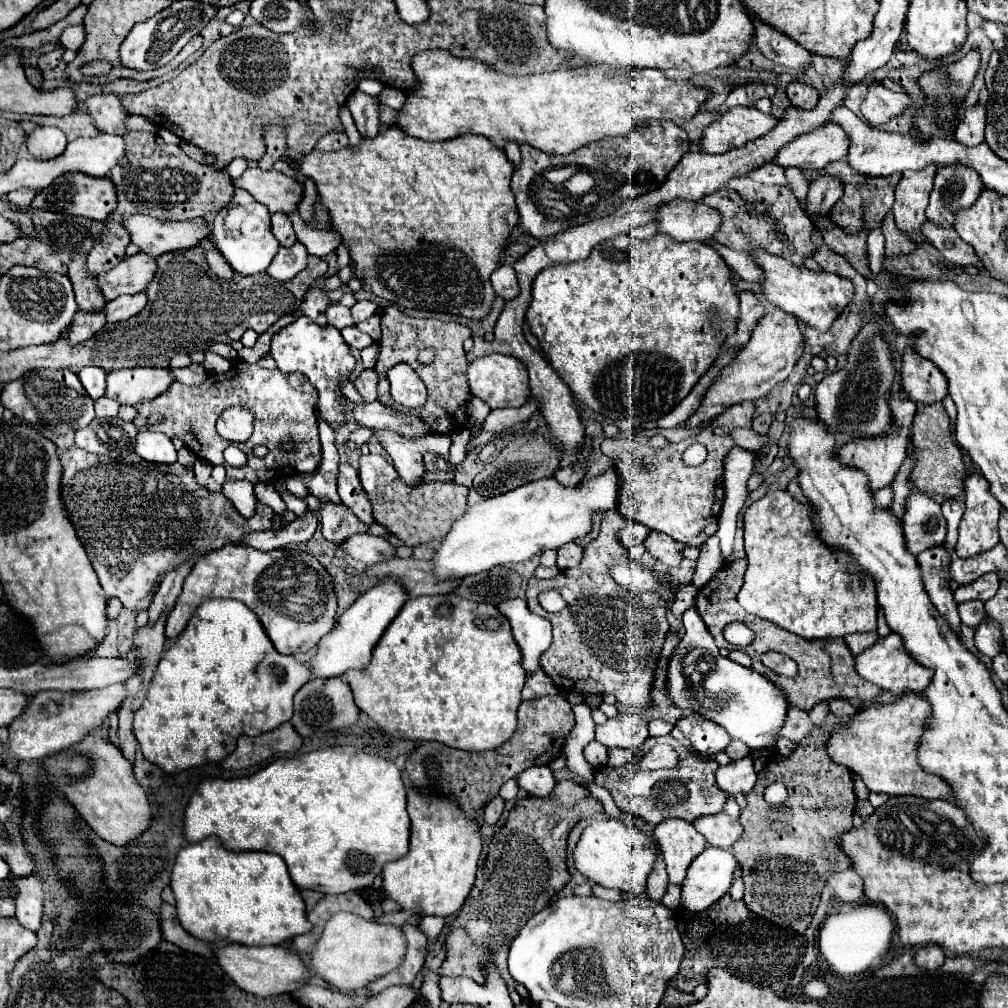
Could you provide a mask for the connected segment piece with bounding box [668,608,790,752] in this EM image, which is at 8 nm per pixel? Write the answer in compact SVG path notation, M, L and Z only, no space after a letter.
M696 608L686 610L682 618L686 622L686 636L678 644L668 670L670 698L674 704L682 710L690 708L692 712L720 724L726 728L730 738L742 740L750 750L770 748L770 752L776 752L778 732L784 726L790 708L784 692L780 692L780 688L776 688L776 684L760 672L720 656L718 646L712 640L704 620L700 620Z

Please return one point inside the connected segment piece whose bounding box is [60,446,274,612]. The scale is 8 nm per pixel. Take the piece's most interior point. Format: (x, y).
(129, 513)

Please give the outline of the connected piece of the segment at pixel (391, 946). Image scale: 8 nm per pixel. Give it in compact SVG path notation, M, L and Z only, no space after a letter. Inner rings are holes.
M338 912L328 920L320 942L308 958L308 964L316 976L322 976L334 988L342 992L354 992L366 988L372 980L396 970L404 960L404 952L406 940L402 928L368 922L356 914Z

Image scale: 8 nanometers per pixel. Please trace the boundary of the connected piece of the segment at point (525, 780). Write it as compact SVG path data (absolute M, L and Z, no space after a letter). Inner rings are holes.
M534 766L534 768L528 768L522 774L518 774L518 784L530 796L544 798L552 792L552 788L556 786L556 780L554 780L552 770L548 766Z

